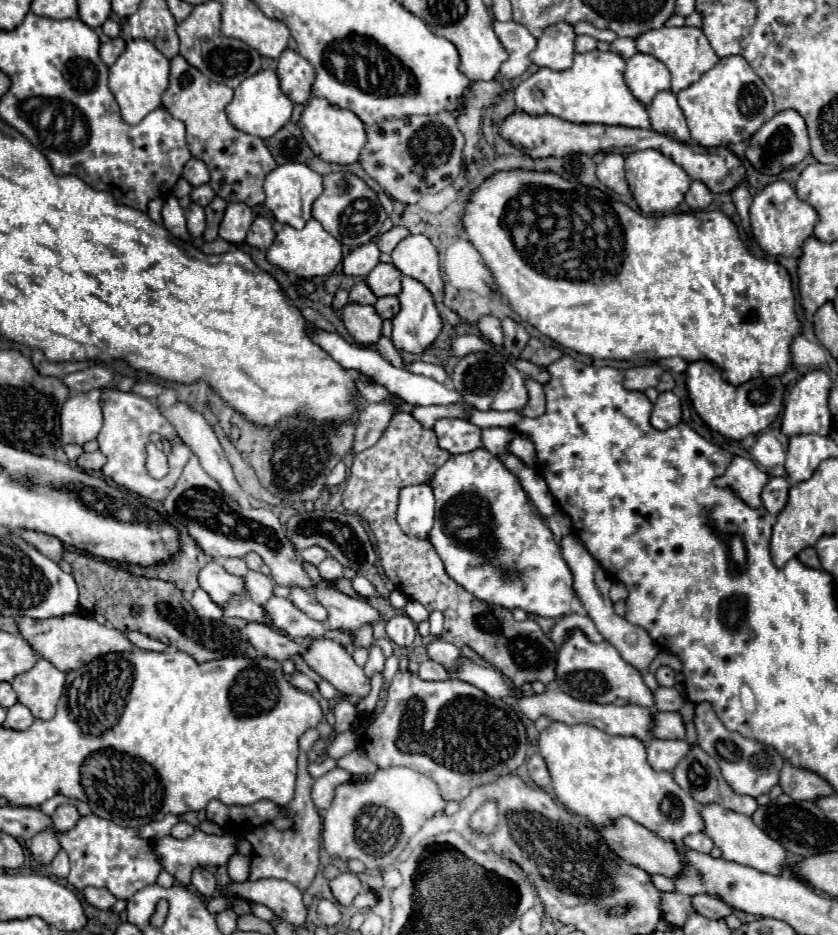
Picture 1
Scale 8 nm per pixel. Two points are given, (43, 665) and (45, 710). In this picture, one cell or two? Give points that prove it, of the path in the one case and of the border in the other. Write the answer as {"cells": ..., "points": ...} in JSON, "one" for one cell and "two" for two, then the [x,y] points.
{"cells":"one","points":[[46,688]]}

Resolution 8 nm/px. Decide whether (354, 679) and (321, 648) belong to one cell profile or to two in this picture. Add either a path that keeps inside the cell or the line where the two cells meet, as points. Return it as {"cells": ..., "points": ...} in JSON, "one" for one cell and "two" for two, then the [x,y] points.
{"cells":"one","points":[[335,668]]}

